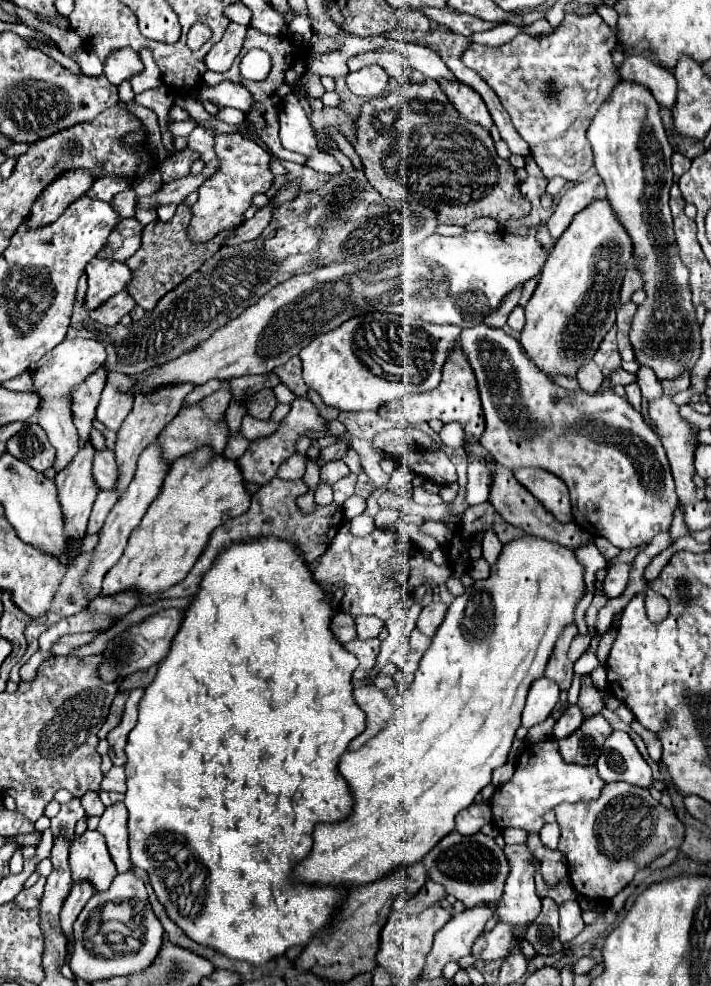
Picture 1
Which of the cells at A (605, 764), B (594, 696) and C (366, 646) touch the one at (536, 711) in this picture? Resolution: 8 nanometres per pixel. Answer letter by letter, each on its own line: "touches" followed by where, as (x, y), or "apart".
A: apart
B: apart
C: apart

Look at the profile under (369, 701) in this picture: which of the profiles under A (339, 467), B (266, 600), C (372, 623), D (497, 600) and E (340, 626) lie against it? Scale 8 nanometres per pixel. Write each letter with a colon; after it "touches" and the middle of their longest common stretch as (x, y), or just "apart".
A: apart
B: touches (364, 716)
C: apart
D: touches (375, 734)
E: apart

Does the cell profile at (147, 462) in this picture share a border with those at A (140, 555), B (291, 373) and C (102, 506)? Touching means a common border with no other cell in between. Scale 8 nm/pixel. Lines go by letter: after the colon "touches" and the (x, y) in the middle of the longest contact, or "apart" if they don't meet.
A: touches (136, 527)
B: apart
C: touches (109, 512)

